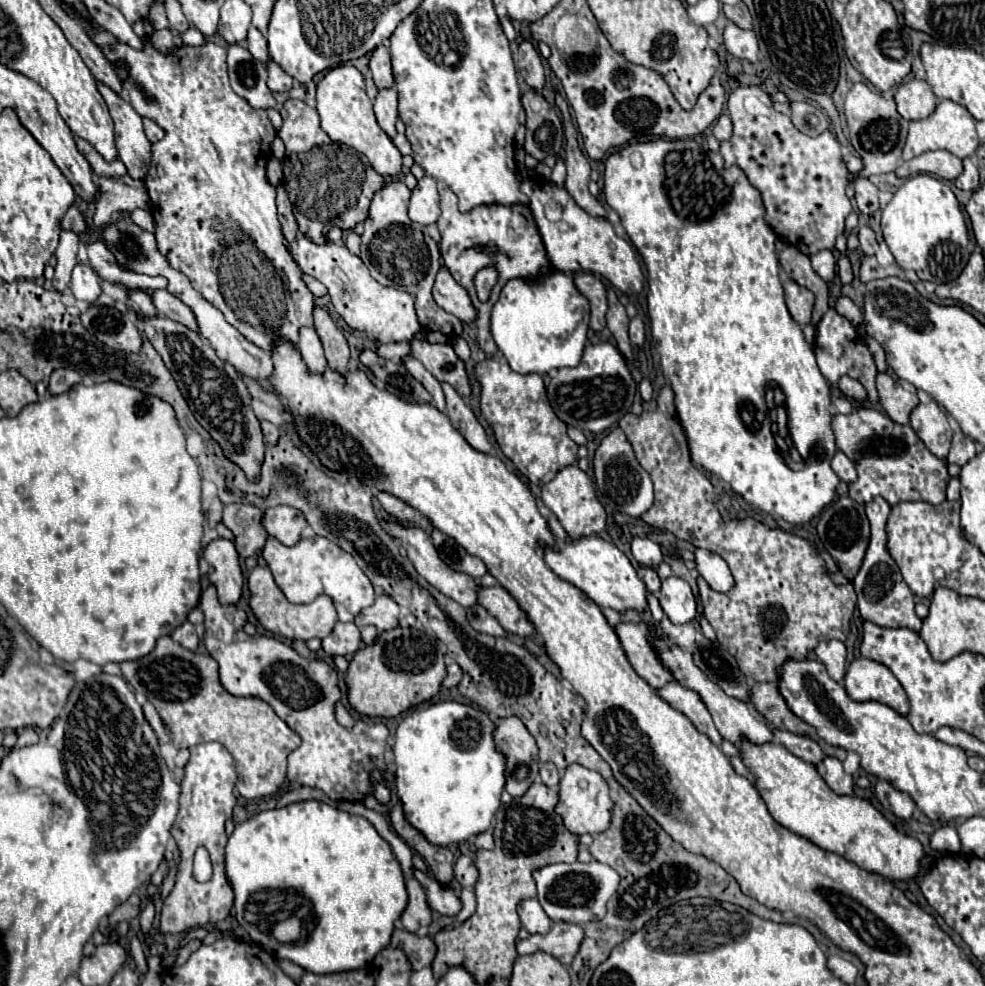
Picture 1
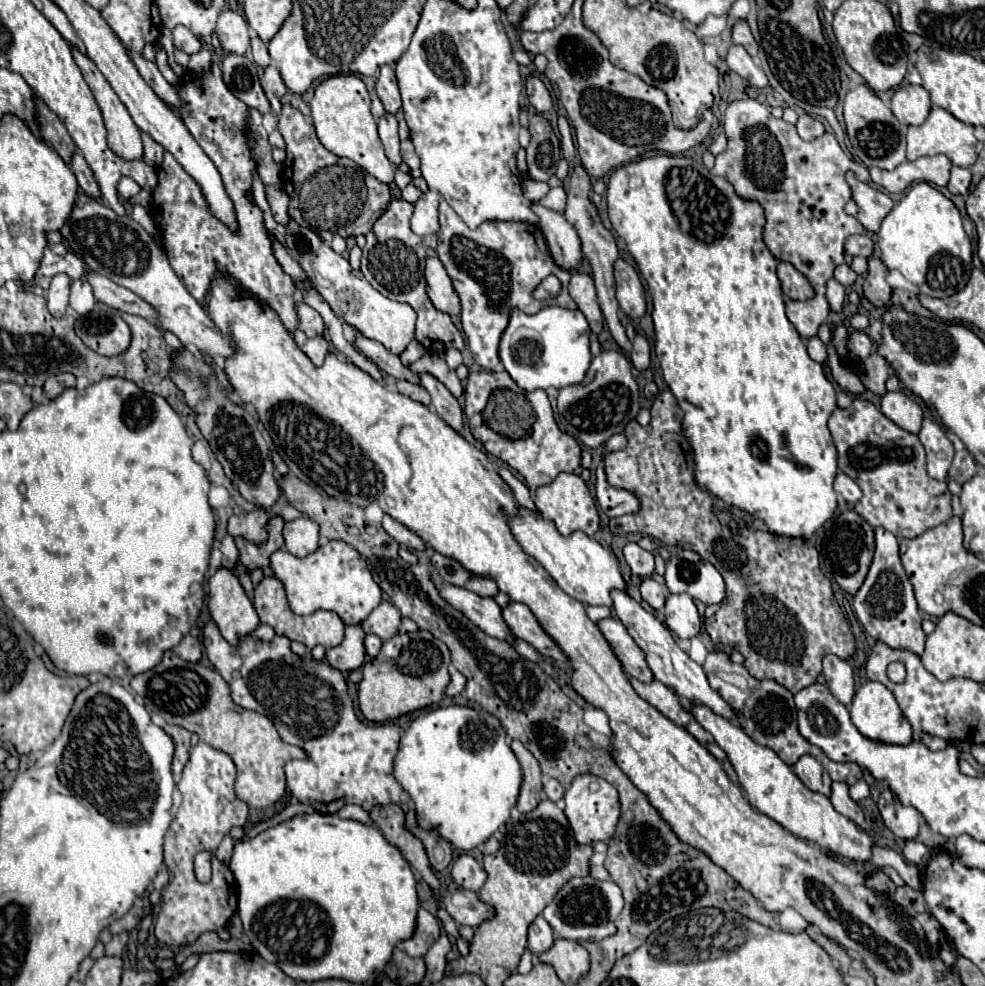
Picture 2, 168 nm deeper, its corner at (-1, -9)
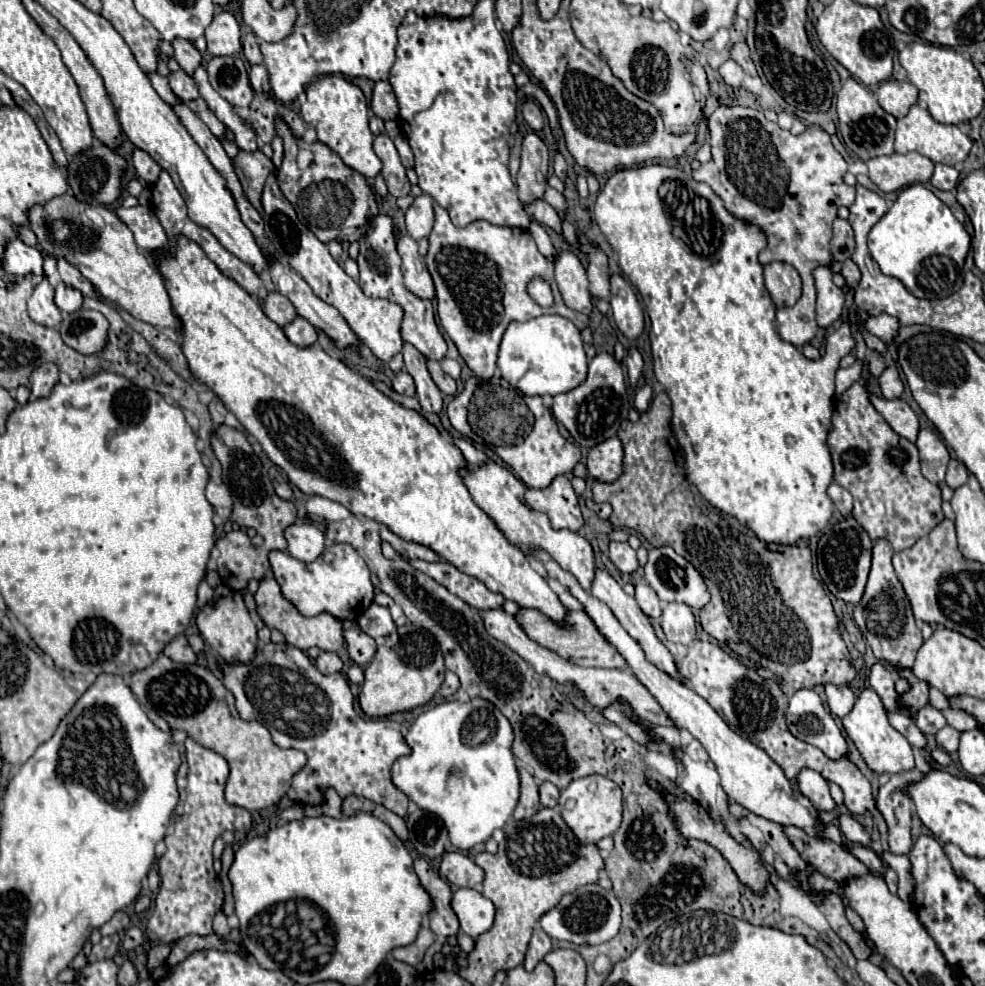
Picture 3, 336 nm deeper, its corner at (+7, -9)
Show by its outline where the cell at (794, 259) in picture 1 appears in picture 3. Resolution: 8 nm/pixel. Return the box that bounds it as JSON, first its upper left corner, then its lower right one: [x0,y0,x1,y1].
[764,263,802,307]

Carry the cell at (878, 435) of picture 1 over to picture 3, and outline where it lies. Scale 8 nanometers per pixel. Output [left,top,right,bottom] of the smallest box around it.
[828,383,944,551]

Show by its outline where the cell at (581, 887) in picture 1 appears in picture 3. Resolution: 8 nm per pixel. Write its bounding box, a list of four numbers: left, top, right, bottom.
[540,885,620,945]

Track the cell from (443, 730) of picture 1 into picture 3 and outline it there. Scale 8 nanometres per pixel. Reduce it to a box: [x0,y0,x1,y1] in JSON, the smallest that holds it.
[392,699,520,851]

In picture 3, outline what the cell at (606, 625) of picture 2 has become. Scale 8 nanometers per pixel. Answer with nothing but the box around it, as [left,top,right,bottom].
[514,609,628,671]

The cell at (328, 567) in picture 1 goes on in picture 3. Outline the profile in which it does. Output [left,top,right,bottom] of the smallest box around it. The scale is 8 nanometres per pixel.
[270,543,374,619]

